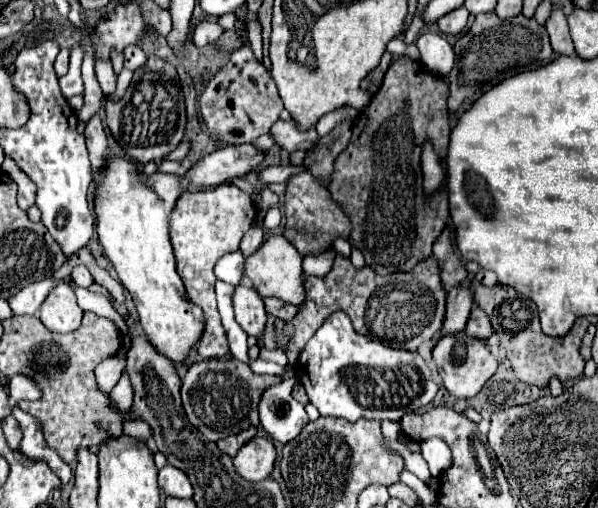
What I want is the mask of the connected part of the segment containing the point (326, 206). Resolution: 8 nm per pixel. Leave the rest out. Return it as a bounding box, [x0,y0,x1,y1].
[283,172,351,256]

